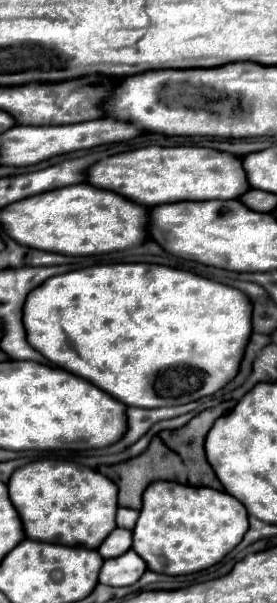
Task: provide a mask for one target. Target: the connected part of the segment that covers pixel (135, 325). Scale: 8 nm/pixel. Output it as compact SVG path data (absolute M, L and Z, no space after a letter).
M100 264L100 266L88 266L82 270L54 276L28 294L28 298L24 302L24 326L26 326L26 338L28 338L30 346L34 346L34 350L38 350L52 364L56 364L58 368L68 370L72 374L78 374L80 378L86 378L88 382L102 388L106 394L110 394L118 402L122 402L124 406L138 406L138 408L178 406L178 404L188 404L202 396L214 394L216 390L226 386L238 374L238 366L242 362L244 348L252 334L250 306L246 306L246 298L242 298L242 294L238 294L238 290L224 286L220 282L196 276L186 270L176 270L176 268L158 266L158 264Z

